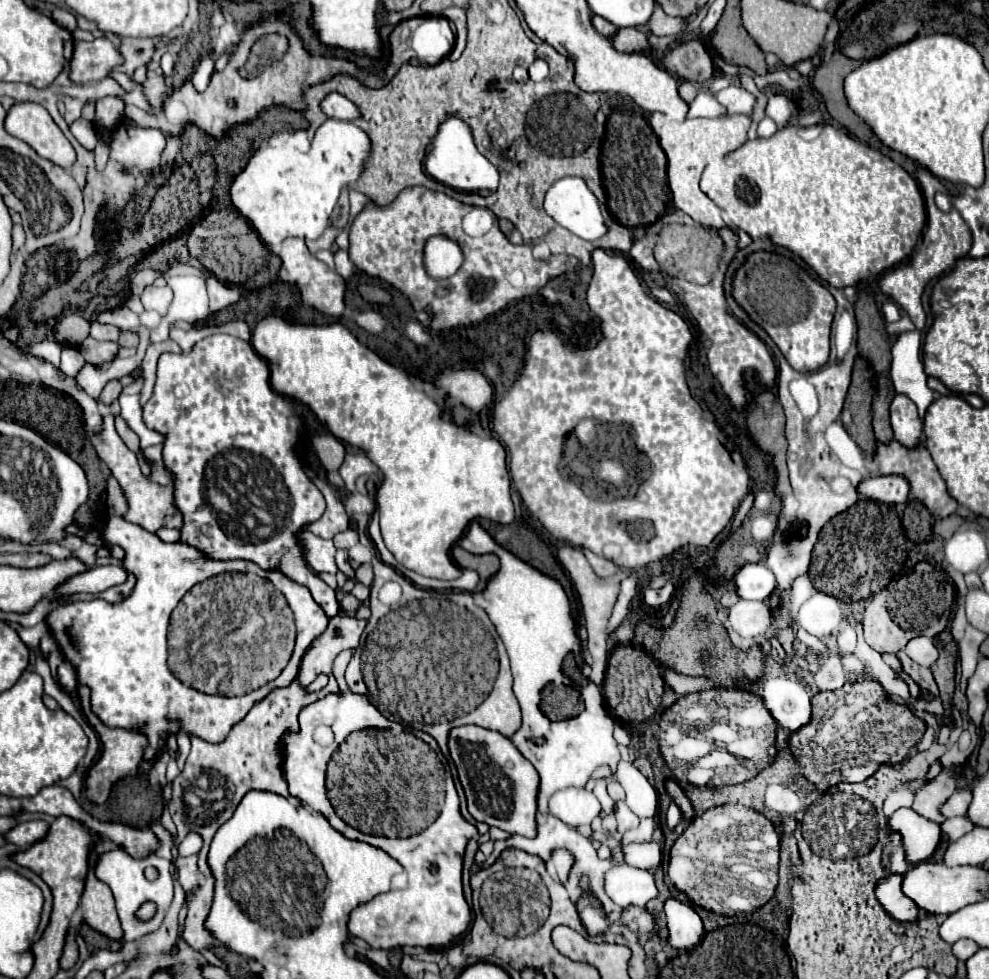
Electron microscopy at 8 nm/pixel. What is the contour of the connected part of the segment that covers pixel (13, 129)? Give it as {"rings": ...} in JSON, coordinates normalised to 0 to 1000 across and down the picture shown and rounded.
{"rings":[[[17,105],[7,113],[5,132],[25,144],[37,158],[70,173],[76,166],[76,152],[56,128],[46,109],[37,105]]]}

